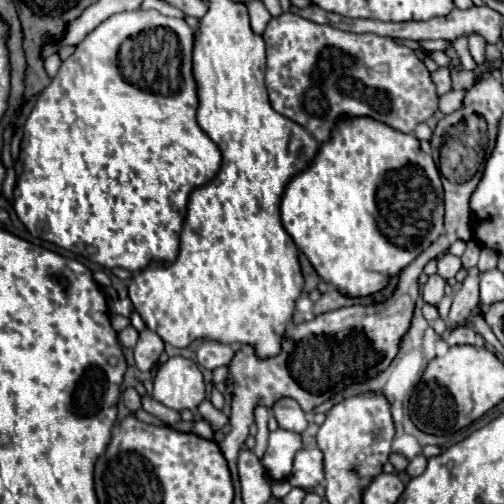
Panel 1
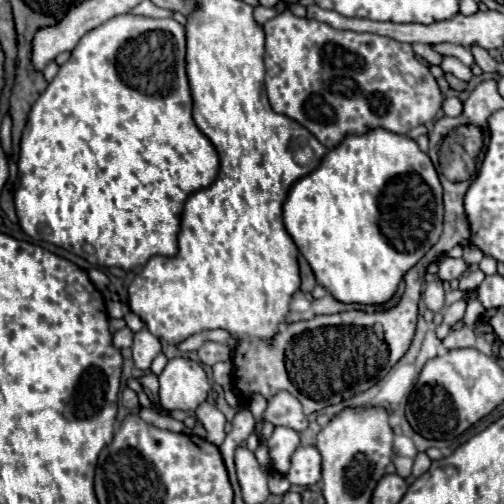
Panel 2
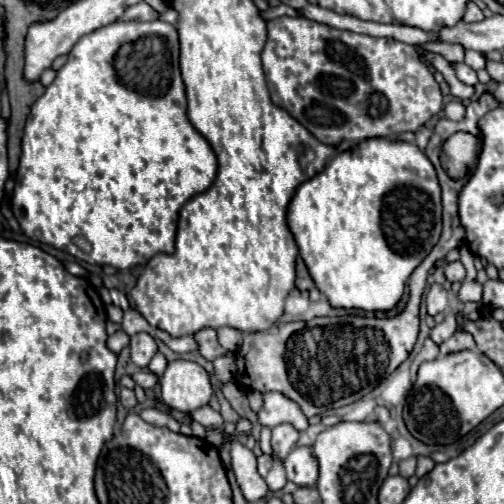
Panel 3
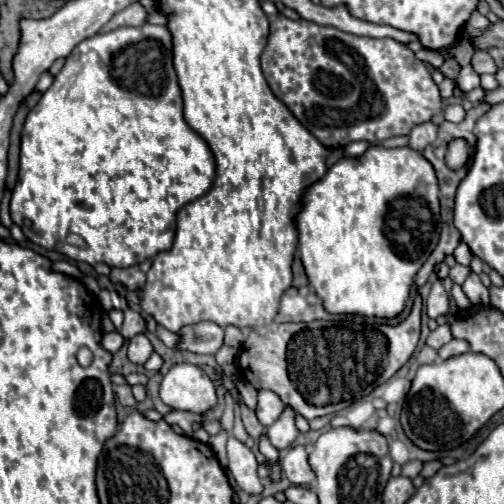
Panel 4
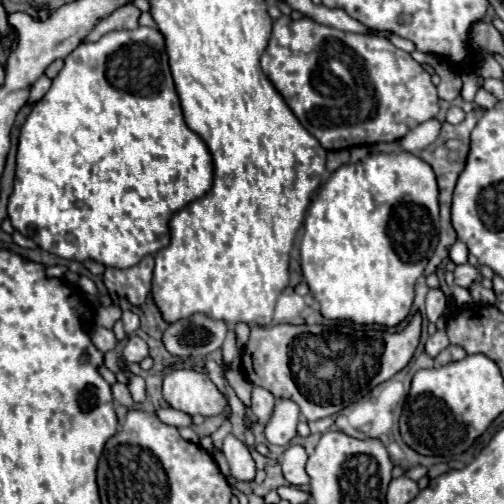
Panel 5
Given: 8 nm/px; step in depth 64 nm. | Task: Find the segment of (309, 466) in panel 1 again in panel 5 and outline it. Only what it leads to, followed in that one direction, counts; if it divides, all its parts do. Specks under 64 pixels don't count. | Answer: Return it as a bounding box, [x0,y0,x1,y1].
[278,444,308,486]

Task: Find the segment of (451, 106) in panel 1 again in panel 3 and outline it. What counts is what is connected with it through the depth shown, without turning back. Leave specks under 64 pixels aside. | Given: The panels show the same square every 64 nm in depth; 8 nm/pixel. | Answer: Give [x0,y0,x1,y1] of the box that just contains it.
[444,100,464,120]

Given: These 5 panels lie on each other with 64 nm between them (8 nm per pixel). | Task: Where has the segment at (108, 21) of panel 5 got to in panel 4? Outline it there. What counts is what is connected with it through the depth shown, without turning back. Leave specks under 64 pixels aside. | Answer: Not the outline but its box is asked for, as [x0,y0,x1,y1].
[100,2,146,34]

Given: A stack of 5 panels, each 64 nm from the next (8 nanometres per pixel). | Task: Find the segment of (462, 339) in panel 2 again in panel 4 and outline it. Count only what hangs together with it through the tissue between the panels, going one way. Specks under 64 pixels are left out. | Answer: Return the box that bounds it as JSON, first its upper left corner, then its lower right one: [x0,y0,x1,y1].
[438,338,470,360]

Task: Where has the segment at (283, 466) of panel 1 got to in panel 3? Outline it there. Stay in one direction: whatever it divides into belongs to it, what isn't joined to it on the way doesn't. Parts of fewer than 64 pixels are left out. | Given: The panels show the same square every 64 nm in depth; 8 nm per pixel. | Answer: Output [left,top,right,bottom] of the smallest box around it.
[272,424,298,458]

